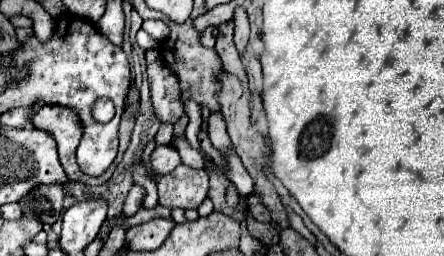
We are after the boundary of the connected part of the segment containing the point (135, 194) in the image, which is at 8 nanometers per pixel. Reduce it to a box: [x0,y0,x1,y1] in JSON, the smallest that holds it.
[123,185,145,218]

